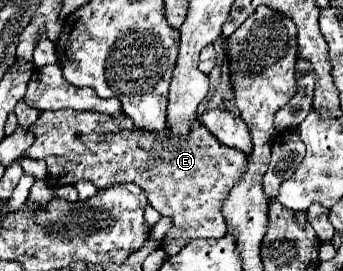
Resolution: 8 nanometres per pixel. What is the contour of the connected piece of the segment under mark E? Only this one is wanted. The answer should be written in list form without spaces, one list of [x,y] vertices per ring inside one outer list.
[[[43,111],[31,125],[31,131],[35,133],[35,143],[25,151],[25,157],[43,159],[47,163],[47,183],[51,187],[73,185],[81,179],[91,181],[97,189],[117,183],[139,185],[145,191],[149,203],[161,215],[169,215],[173,219],[171,229],[161,241],[161,247],[167,251],[167,255],[177,255],[193,239],[219,239],[227,233],[227,225],[221,215],[221,203],[233,183],[243,175],[247,157],[241,151],[219,143],[209,131],[205,131],[205,127],[201,127],[199,121],[185,139],[169,139],[169,133],[153,137],[147,131],[137,129],[125,115],[121,115],[121,119],[105,119],[105,115],[89,115],[89,111]]]

